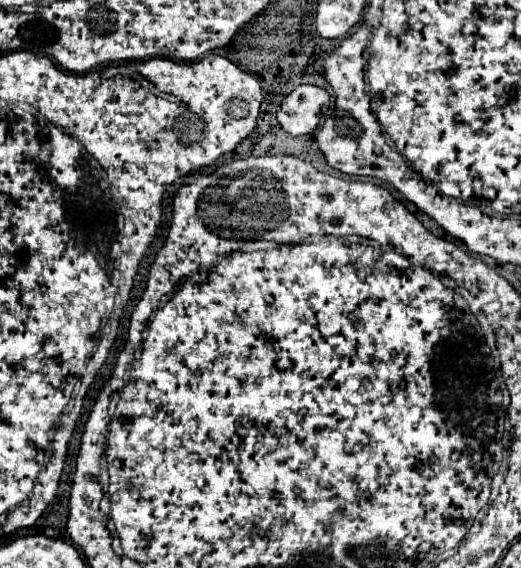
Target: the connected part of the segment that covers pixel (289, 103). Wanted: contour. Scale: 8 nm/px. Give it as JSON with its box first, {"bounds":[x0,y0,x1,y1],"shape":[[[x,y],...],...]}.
{"bounds":[278,84,330,136],"shape":[[[302,84],[292,90],[278,110],[278,122],[290,136],[312,134],[322,116],[330,112],[330,94],[326,88]]]}

